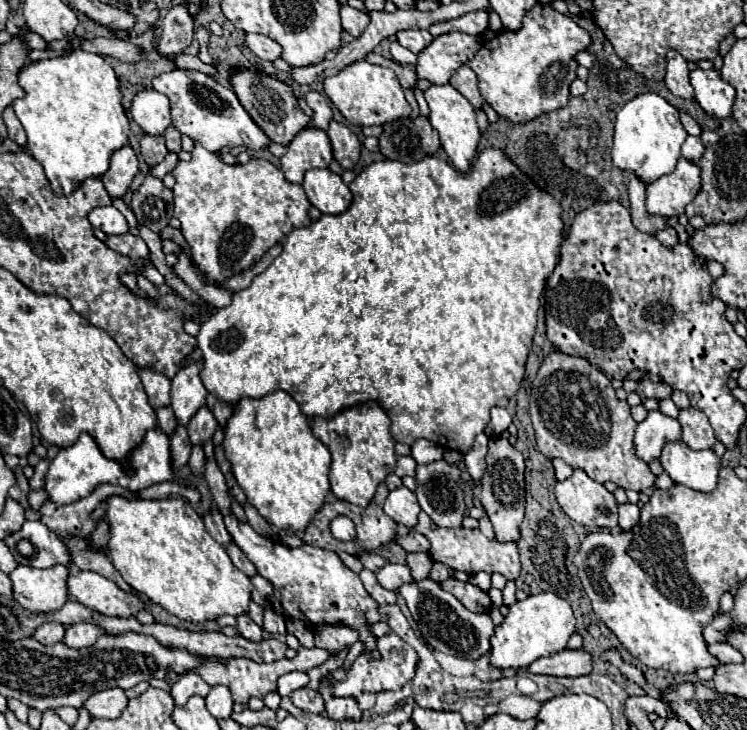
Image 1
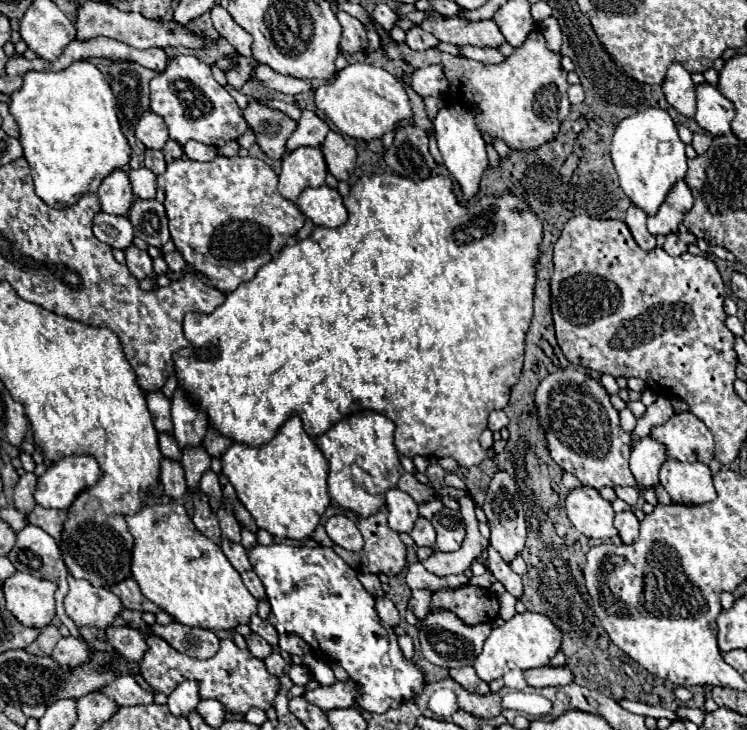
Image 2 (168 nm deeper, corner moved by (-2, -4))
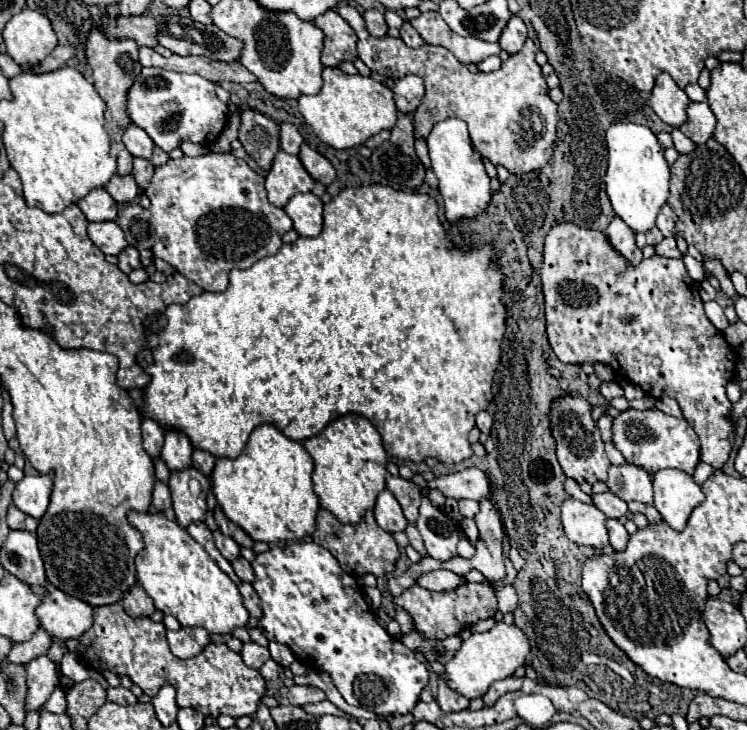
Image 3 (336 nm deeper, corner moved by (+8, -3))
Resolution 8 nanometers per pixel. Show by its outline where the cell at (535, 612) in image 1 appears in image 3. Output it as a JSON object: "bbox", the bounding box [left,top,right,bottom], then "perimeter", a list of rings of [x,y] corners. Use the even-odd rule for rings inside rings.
{"bbox":[446,621,530,699],"perimeter":[[[498,621],[490,631],[484,633],[472,633],[460,647],[460,651],[454,655],[450,663],[446,663],[446,679],[448,685],[462,693],[468,699],[480,697],[486,693],[490,683],[510,677],[518,667],[522,667],[530,655],[530,639],[526,639],[526,633],[518,629],[516,625],[506,625],[504,621]]]}

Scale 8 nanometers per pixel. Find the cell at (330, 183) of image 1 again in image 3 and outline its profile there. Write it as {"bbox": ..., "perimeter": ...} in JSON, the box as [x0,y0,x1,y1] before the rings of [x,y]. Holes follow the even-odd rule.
{"bbox":[284,193,324,237],"perimeter":[[[298,193],[294,195],[284,211],[294,221],[294,229],[302,237],[316,237],[322,231],[324,219],[322,219],[322,201],[314,193]]]}

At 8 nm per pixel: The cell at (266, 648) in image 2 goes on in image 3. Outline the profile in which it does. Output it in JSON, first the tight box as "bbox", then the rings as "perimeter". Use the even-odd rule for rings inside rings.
{"bbox":[240,641,270,669],"perimeter":[[[254,641],[244,643],[244,647],[242,647],[240,655],[242,655],[244,663],[246,663],[248,667],[252,667],[252,669],[260,669],[260,667],[262,667],[262,663],[264,663],[266,659],[270,659],[270,651],[268,651],[266,647],[262,647],[262,645],[258,645],[258,643],[254,643]]]}

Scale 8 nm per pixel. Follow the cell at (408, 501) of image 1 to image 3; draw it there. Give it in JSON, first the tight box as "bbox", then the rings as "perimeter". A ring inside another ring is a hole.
{"bbox":[374,489,408,533],"perimeter":[[[384,489],[378,499],[376,499],[376,509],[374,509],[374,517],[376,517],[376,523],[388,531],[388,533],[396,533],[396,531],[404,531],[408,521],[406,517],[402,515],[402,509],[400,509],[400,503],[396,501],[396,497]]]}

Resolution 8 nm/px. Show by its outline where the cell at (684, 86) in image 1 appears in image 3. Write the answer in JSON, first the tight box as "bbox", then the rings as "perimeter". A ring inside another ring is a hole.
{"bbox":[650,71,690,127],"perimeter":[[[662,71],[656,79],[656,85],[654,85],[652,97],[650,97],[650,105],[652,105],[654,113],[664,123],[668,123],[672,127],[680,127],[686,121],[688,103],[690,103],[690,99],[684,93],[684,89],[680,89],[674,83],[670,73]]]}

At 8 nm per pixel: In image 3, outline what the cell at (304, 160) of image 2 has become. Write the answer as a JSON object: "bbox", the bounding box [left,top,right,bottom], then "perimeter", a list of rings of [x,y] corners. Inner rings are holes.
{"bbox":[266,149,314,207],"perimeter":[[[280,149],[266,175],[268,201],[276,207],[284,207],[294,193],[306,193],[312,187],[314,179],[304,169],[300,157]]]}

